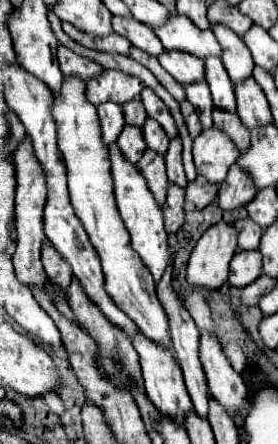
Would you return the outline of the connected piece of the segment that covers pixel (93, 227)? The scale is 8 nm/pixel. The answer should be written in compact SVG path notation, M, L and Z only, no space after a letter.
M65 76L63 86L53 94L53 120L57 122L57 144L63 152L69 180L71 204L81 220L89 240L99 254L103 274L105 274L105 292L123 310L137 328L157 344L171 346L169 342L169 322L161 308L161 302L155 294L155 280L141 262L139 254L129 246L129 232L121 222L119 210L113 198L113 178L111 178L111 162L107 146L101 138L101 124L97 116L97 108L85 96L85 82L75 76Z

